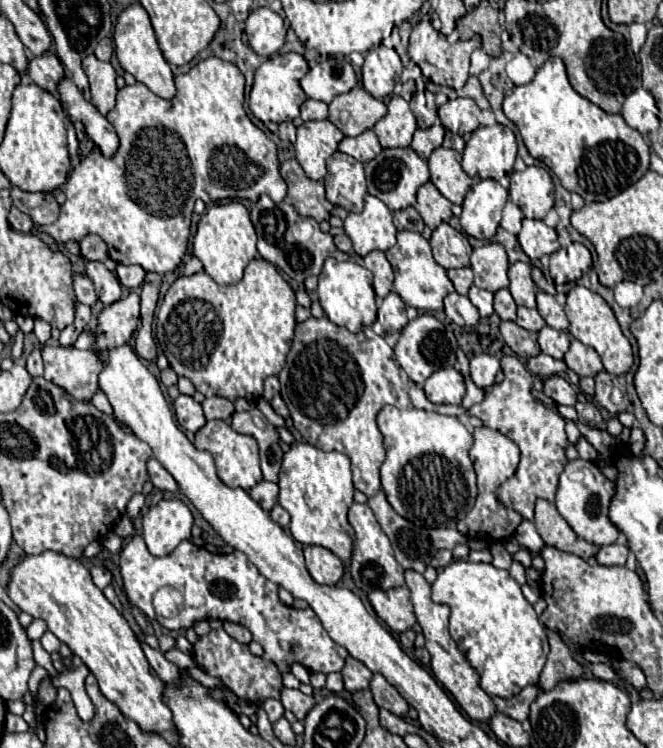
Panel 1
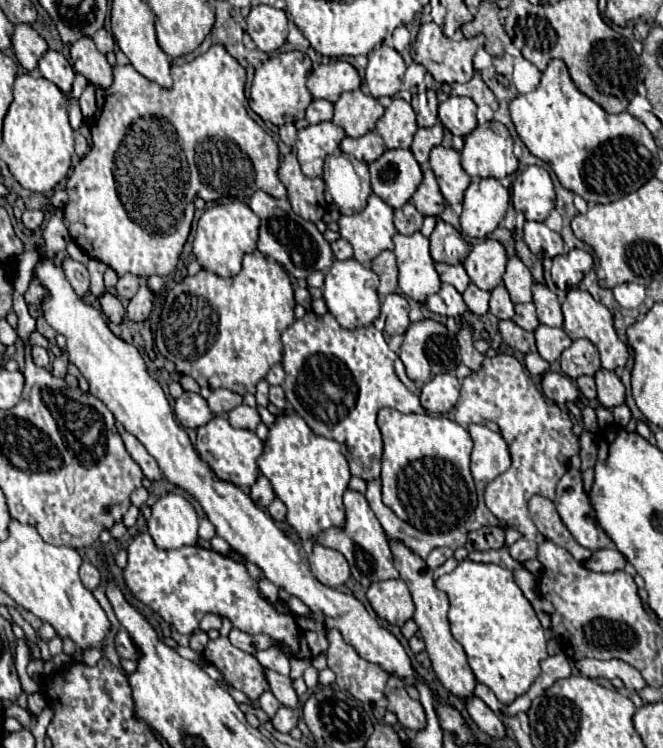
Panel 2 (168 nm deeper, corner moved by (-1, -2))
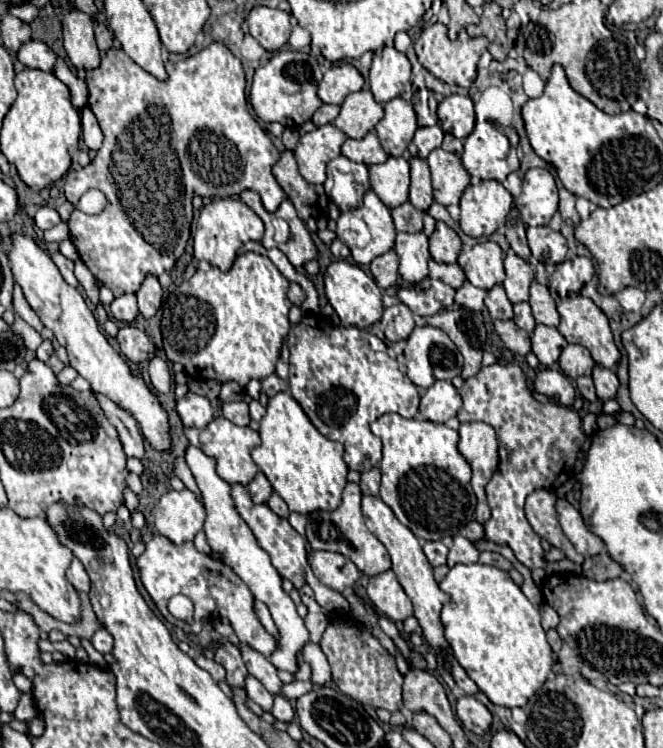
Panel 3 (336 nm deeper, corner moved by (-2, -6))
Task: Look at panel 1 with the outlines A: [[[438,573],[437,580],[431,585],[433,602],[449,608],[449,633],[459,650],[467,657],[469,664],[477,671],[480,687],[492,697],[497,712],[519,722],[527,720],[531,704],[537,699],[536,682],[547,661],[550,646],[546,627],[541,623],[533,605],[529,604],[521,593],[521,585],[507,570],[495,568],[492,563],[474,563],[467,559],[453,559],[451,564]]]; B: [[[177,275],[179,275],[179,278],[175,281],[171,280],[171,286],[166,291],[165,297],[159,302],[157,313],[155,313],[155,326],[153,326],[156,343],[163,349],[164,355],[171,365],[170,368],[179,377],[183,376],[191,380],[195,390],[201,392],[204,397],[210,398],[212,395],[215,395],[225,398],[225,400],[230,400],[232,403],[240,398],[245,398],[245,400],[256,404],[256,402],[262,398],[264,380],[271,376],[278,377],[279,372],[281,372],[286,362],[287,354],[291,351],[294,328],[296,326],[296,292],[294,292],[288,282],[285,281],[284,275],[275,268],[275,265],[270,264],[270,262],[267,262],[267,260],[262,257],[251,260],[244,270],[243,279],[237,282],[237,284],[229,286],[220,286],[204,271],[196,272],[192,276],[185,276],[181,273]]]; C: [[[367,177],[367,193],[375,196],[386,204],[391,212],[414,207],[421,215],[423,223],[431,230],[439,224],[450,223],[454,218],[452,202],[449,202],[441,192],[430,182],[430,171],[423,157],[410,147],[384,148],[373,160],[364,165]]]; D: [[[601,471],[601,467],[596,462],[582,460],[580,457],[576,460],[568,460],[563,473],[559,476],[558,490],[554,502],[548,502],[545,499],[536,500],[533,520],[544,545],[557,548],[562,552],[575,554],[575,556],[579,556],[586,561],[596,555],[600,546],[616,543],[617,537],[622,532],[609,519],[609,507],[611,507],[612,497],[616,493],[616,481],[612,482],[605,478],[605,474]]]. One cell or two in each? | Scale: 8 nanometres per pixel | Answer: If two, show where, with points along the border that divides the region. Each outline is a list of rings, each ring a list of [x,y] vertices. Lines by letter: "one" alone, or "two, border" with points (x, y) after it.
A: two, border (535, 685), (528, 684), (511, 697), (500, 697), (497, 695), (492, 697)
B: one
C: two, border (429, 181), (424, 183), (416, 192), (414, 206)
D: two, border (554, 502), (558, 513), (572, 531), (578, 537), (590, 541), (598, 547)

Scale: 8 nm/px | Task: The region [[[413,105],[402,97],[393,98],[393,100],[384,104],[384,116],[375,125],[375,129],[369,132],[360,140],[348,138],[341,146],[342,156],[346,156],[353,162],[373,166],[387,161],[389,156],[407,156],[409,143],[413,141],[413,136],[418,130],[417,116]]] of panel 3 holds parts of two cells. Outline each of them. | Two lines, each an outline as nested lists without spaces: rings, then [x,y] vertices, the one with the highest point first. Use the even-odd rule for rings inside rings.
[[[402,97],[384,104],[384,116],[375,125],[377,137],[388,156],[407,156],[409,143],[418,130],[413,105]]]
[[[377,131],[369,132],[360,140],[348,138],[342,144],[341,152],[342,156],[346,156],[349,160],[366,164],[366,166],[382,164],[389,158],[381,146],[381,142],[377,137]]]

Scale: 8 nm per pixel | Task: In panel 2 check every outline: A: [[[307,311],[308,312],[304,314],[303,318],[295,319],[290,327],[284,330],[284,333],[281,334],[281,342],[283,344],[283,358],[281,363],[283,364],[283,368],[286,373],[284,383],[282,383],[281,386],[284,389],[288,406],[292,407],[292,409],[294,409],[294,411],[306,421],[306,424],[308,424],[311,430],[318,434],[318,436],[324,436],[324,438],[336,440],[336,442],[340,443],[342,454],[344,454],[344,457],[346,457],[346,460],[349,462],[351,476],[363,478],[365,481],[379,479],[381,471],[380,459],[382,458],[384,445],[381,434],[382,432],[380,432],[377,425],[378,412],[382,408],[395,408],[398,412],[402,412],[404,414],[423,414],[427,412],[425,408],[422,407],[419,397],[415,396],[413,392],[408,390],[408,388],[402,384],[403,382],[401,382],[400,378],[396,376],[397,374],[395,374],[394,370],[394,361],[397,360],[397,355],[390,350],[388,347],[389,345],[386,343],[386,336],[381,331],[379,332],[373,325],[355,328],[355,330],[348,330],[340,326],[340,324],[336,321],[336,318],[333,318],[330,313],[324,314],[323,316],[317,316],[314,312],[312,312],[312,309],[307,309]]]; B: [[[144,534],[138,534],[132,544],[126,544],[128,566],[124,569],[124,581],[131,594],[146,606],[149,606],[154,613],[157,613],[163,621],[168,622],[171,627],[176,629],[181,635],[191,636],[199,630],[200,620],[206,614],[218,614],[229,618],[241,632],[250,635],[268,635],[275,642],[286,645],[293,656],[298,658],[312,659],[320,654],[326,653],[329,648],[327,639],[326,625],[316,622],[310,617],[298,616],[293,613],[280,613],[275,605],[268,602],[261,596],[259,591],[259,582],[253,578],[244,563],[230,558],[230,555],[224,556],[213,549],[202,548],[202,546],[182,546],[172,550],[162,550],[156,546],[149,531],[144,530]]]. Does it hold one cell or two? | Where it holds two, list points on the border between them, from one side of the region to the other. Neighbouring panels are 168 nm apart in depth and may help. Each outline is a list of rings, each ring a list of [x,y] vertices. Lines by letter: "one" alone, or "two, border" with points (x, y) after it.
A: one
B: one

